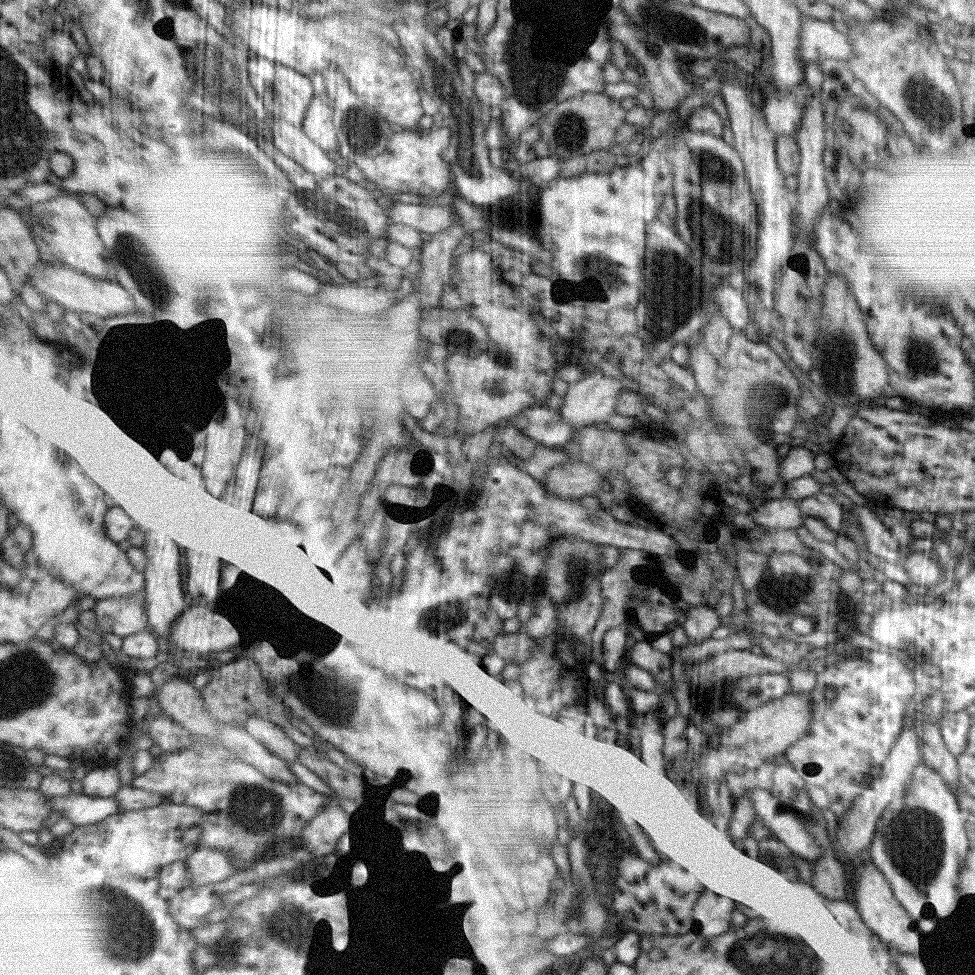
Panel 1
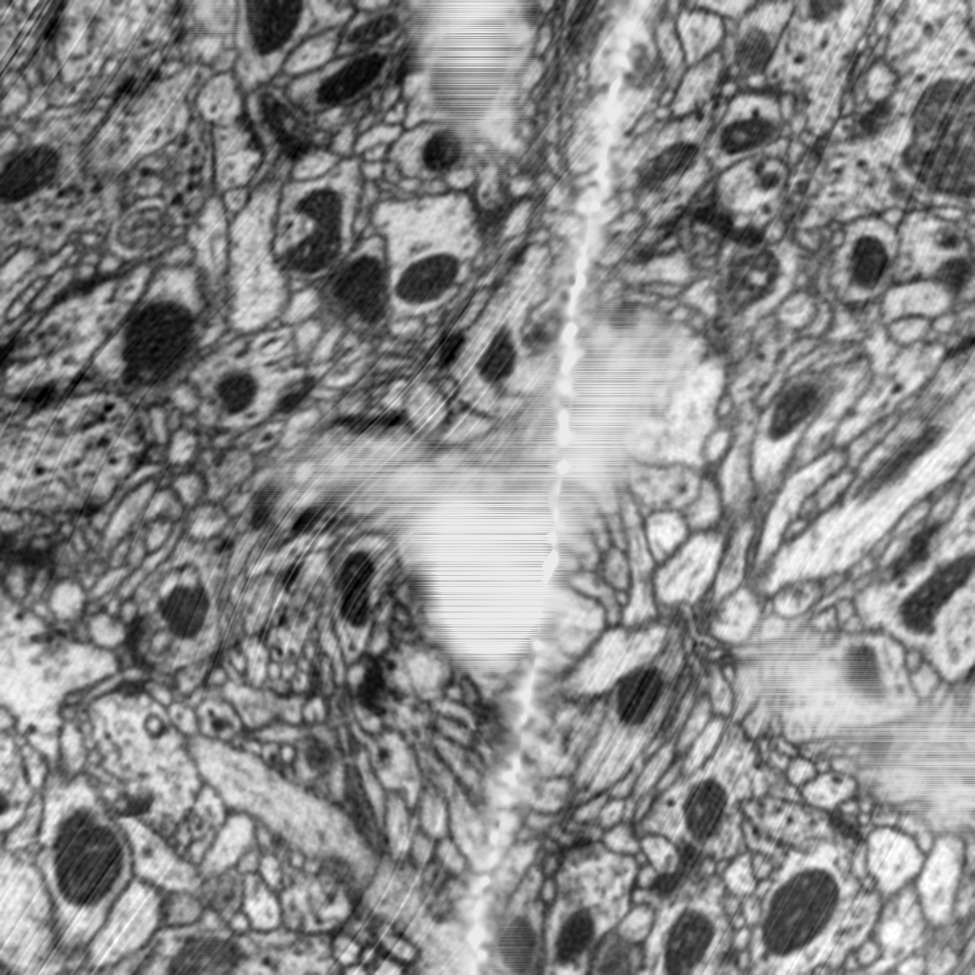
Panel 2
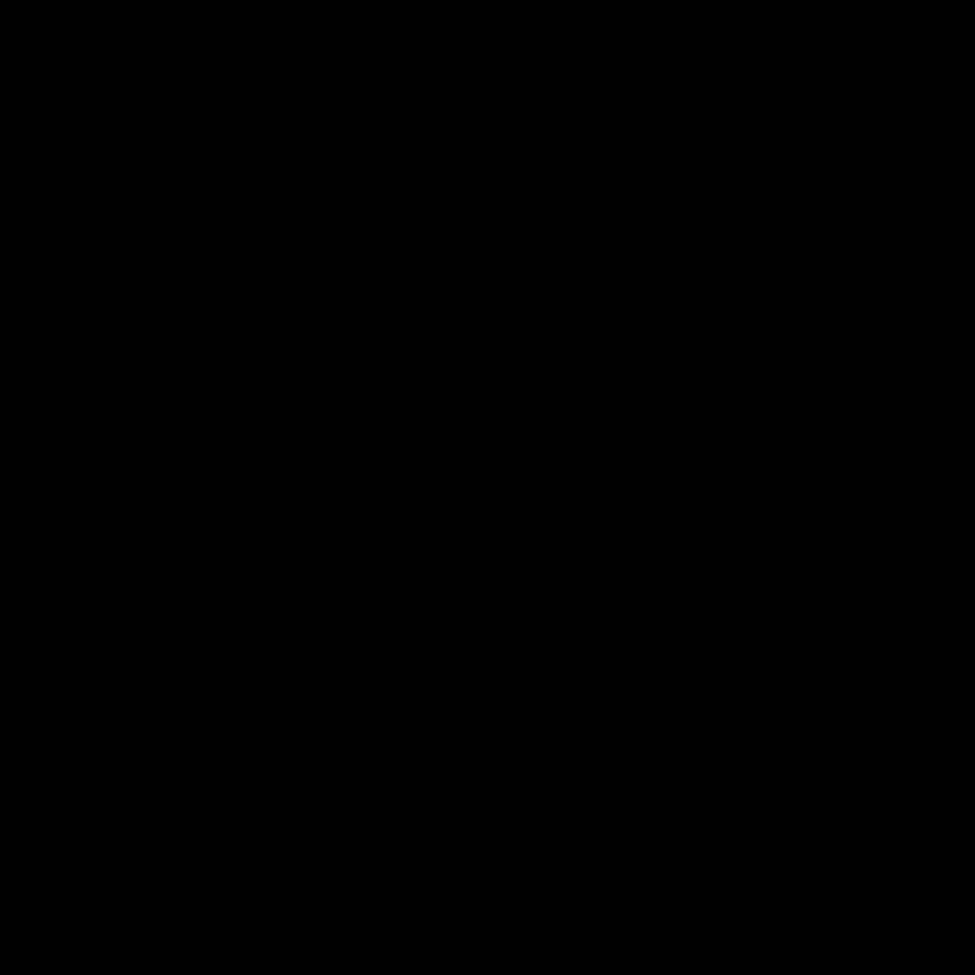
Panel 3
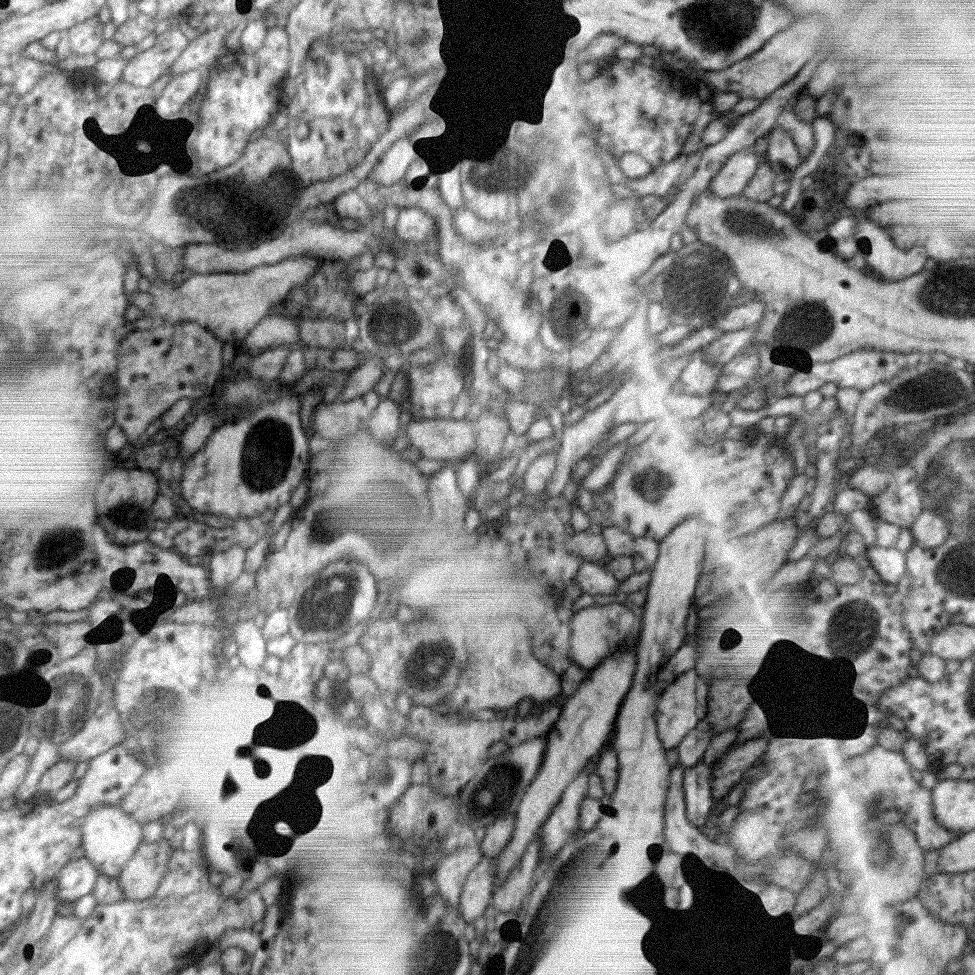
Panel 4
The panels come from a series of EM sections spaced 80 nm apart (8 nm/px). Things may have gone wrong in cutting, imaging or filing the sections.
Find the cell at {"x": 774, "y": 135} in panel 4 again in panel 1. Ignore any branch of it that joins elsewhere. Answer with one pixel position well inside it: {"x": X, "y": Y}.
{"x": 713, "y": 909}

